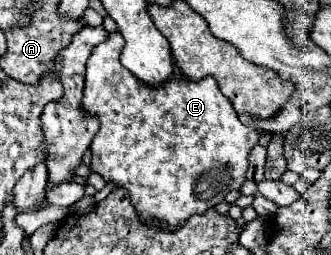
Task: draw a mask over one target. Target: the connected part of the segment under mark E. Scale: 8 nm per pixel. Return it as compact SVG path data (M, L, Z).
M111 33L109 39L93 49L87 61L85 91L81 109L99 119L99 131L91 141L91 165L93 173L99 173L105 183L123 187L129 193L133 207L143 225L151 225L149 219L157 221L165 229L179 229L189 217L201 215L207 209L223 203L229 191L237 191L245 181L249 151L257 145L259 133L245 127L231 101L219 91L213 77L205 77L197 83L189 79L171 79L167 85L151 89L137 81L119 61L121 55L121 33Z

